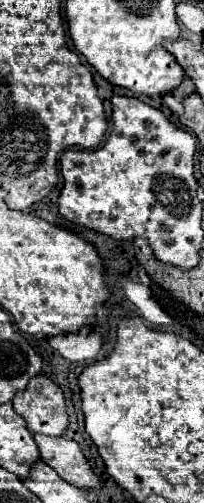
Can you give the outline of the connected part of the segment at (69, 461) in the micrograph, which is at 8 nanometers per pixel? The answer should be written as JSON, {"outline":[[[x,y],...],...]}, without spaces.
{"outline":[[[34,435],[34,441],[40,449],[40,459],[48,463],[64,481],[80,487],[100,487],[100,479],[92,473],[82,449],[76,441],[66,437],[50,437],[50,435]]]}

